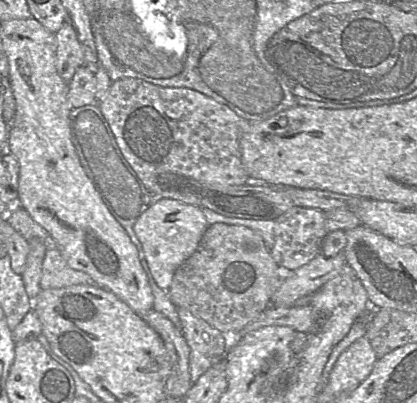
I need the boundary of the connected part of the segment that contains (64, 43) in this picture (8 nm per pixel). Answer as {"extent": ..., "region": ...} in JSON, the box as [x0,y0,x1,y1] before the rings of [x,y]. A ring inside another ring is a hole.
{"extent":[55,21,84,83],"region":[[[66,21],[55,33],[56,69],[60,77],[69,83],[76,70],[84,64],[84,53],[73,26]]]}

